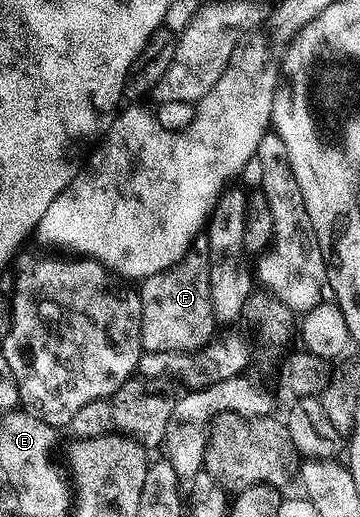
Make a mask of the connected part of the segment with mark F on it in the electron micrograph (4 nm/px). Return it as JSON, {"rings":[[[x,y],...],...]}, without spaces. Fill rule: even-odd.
{"rings":[[[189,250],[170,269],[143,280],[138,290],[142,301],[140,345],[144,351],[199,351],[212,342],[218,320],[210,301],[207,254]]]}

